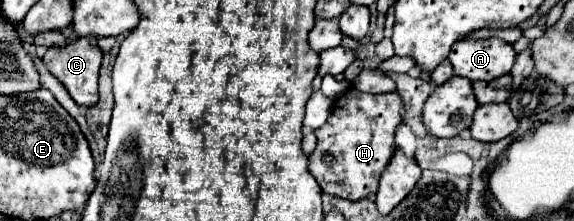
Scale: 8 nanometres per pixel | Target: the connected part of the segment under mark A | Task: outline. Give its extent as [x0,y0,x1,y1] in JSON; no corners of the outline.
[448,37,516,81]

